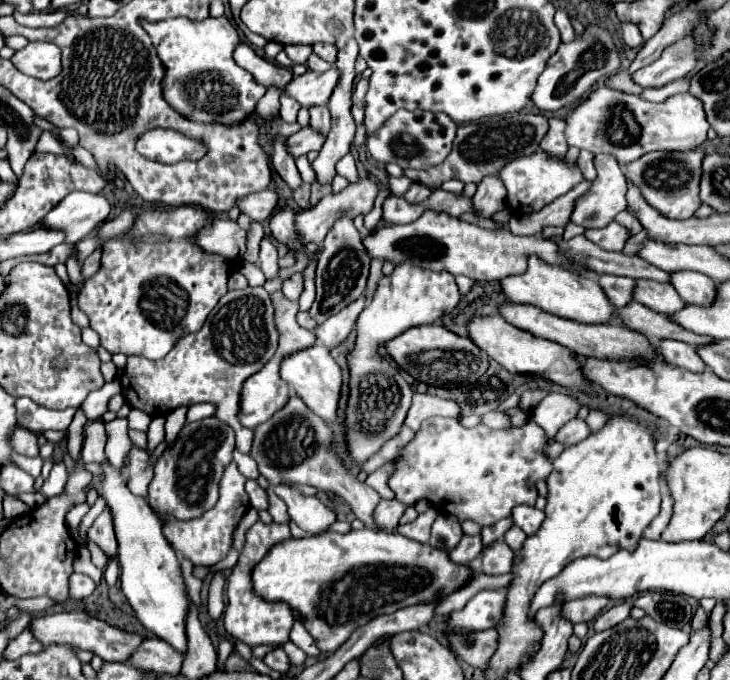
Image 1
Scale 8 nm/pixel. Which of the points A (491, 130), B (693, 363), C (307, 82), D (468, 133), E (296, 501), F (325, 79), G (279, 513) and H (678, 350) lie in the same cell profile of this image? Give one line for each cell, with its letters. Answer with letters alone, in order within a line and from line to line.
A D
B H
C F
E
G

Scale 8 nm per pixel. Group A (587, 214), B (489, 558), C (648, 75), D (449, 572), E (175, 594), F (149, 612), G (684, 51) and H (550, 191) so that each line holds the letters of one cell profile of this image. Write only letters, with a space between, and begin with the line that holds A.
A
B
C G
D
E F
H

